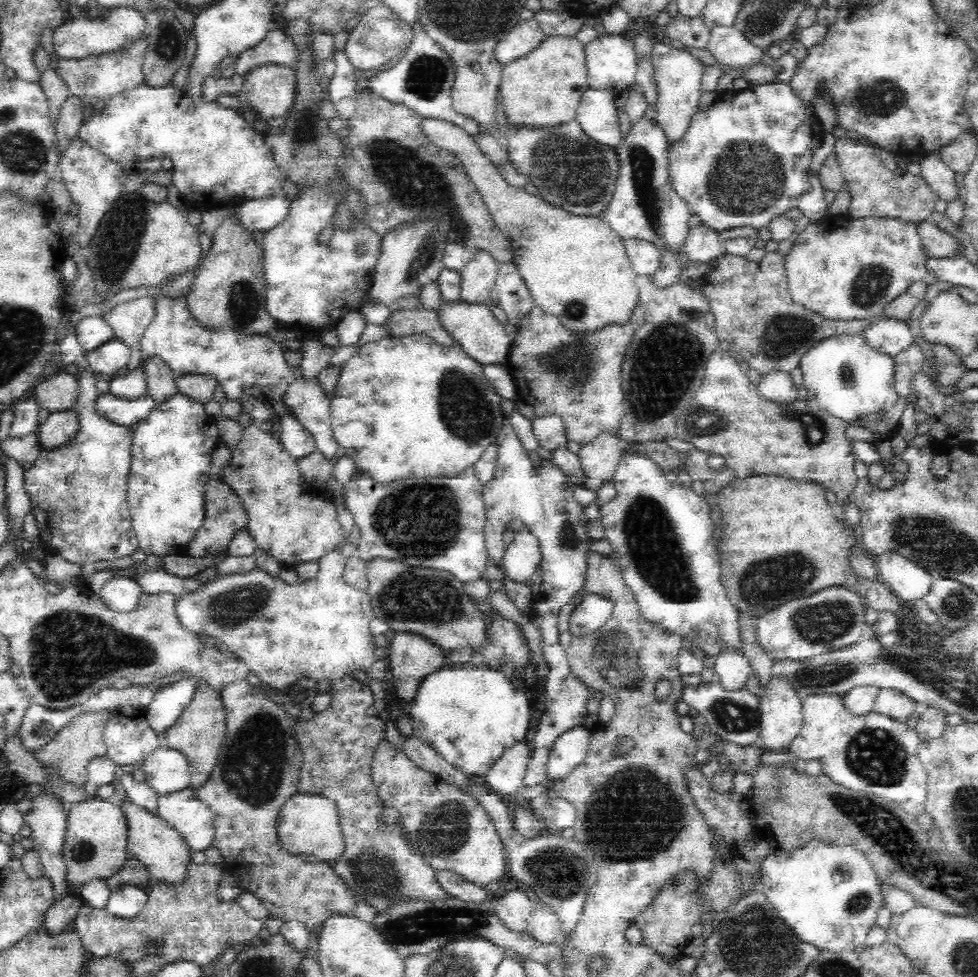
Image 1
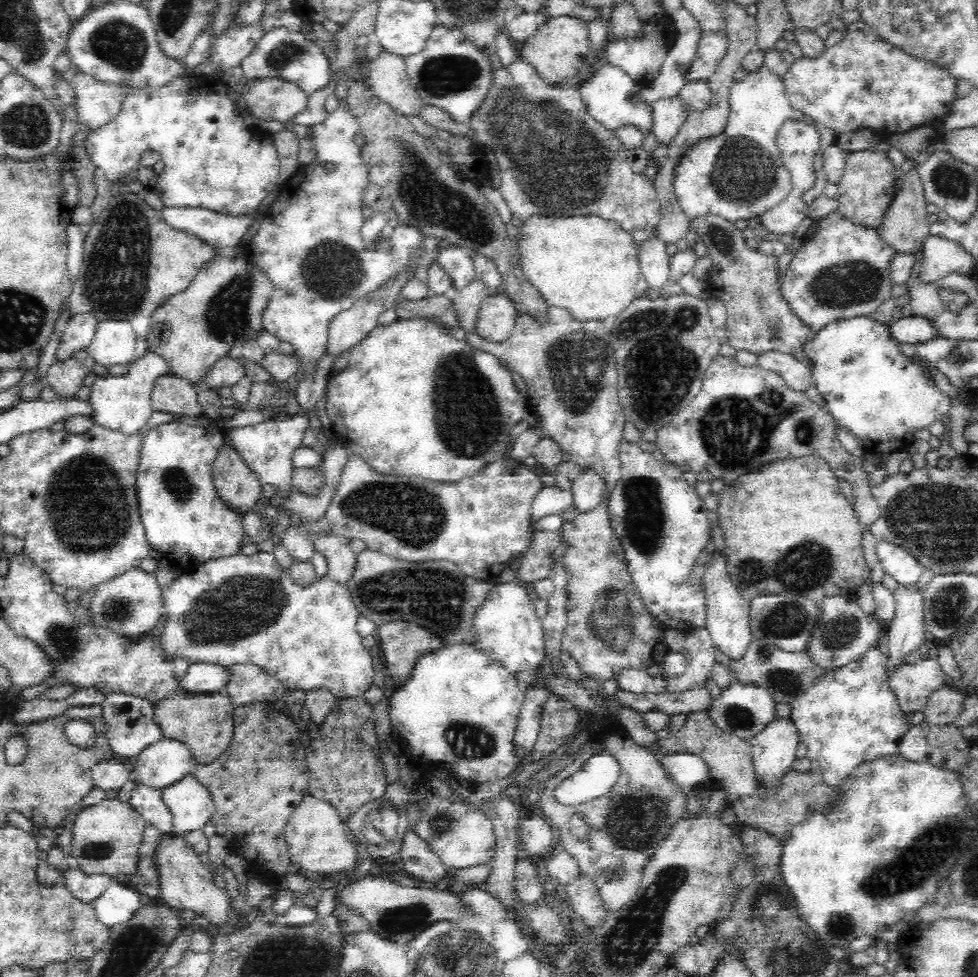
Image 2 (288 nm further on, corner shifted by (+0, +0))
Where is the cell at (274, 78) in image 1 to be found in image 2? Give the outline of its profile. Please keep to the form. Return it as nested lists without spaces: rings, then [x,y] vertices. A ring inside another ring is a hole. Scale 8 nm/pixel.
[[[280,78],[252,80],[240,96],[246,100],[250,114],[264,122],[286,124],[308,108],[308,94],[298,84]]]

